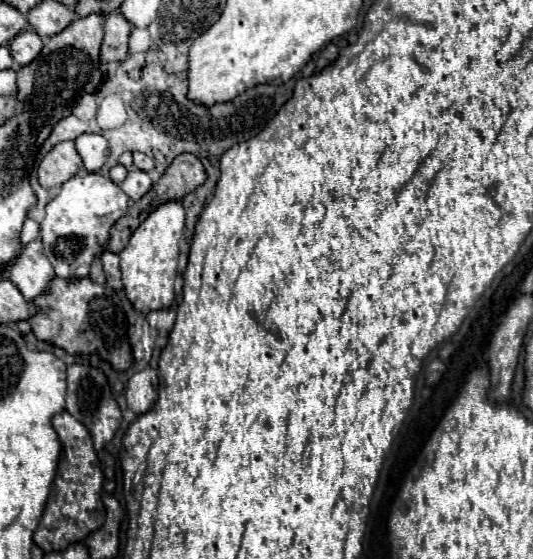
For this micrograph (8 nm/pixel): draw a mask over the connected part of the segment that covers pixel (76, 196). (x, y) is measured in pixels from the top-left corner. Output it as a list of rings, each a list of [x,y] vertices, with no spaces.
[[[89,173],[85,177],[73,177],[63,183],[61,193],[45,207],[45,219],[41,221],[41,241],[47,259],[51,261],[55,275],[61,279],[89,277],[89,265],[95,253],[101,251],[109,239],[111,225],[127,213],[129,197],[111,183],[109,177]]]

